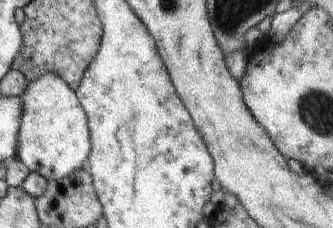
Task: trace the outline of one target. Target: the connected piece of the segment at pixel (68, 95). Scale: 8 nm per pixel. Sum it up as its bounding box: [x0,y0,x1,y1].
[16,73,92,182]

